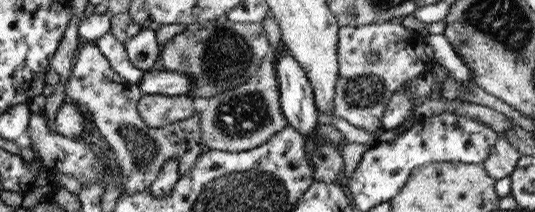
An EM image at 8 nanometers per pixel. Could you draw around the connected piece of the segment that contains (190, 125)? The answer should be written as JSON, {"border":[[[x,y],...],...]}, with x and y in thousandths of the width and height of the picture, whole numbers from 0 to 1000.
{"border":[[[157,189],[150,208],[138,259],[133,340],[121,401],[120,453],[135,462],[138,491],[157,500],[155,524],[172,538],[179,604],[217,731],[217,764],[228,821],[228,906],[254,910],[282,892],[310,750],[321,741],[333,750],[333,830],[344,835],[363,788],[366,750],[385,712],[370,533],[299,604],[279,594],[256,514],[258,476],[269,448],[258,392],[243,387],[217,344],[178,193]]]}

